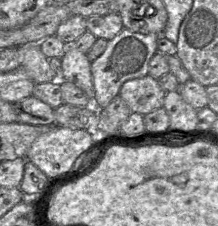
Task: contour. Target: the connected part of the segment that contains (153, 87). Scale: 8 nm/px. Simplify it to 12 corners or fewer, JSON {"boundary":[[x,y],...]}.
{"boundary":[[149,74],[124,82],[119,91],[142,115],[163,107],[165,95]]}

